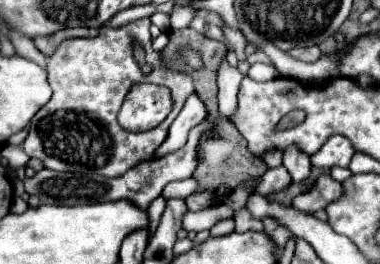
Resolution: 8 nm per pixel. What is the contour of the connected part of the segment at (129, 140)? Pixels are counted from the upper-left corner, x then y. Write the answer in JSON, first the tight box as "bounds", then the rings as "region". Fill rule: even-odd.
{"bounds":[22,17,194,177],"region":[[[144,17],[144,19],[136,19],[128,25],[122,25],[120,29],[100,29],[100,35],[94,37],[94,39],[68,39],[68,41],[60,43],[58,49],[54,51],[54,55],[48,59],[48,83],[52,87],[52,97],[30,121],[30,133],[28,133],[26,141],[22,143],[24,151],[30,157],[42,159],[44,165],[48,169],[54,169],[54,171],[96,173],[96,175],[104,175],[104,177],[120,177],[128,169],[136,167],[138,163],[152,159],[156,147],[166,139],[170,123],[180,113],[188,95],[194,93],[194,83],[184,73],[166,71],[160,65],[160,53],[152,49],[150,41],[152,41],[152,37],[150,37],[150,17]],[[136,45],[142,45],[142,49],[146,51],[148,63],[152,63],[152,67],[154,67],[152,73],[148,73],[148,75],[142,73],[138,61],[134,59],[134,47]],[[132,83],[166,85],[172,91],[172,99],[174,99],[174,109],[170,111],[170,115],[158,127],[154,127],[150,131],[144,131],[144,133],[124,131],[116,121],[120,105],[122,105],[122,101],[124,101]]]}

